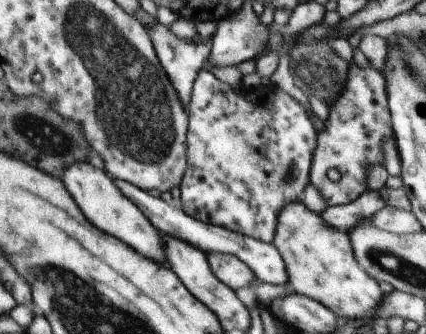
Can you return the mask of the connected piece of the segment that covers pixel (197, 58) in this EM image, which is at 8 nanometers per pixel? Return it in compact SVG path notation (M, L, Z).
M158 19L157 25L151 29L147 27L147 31L153 39L155 53L165 73L170 76L171 83L181 95L181 101L189 113L189 103L197 75L208 63L213 49L212 39L207 43L181 39L171 31L170 26L159 23Z

